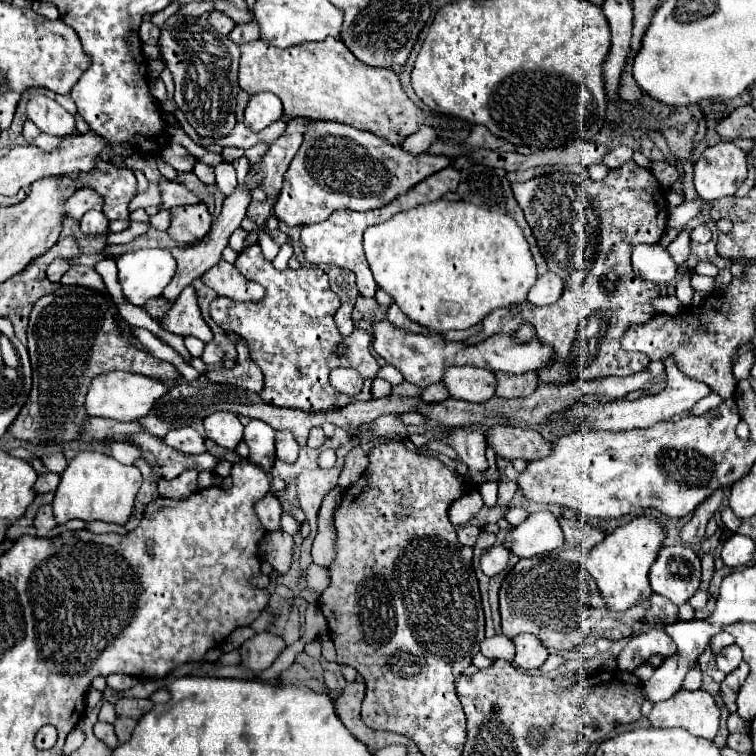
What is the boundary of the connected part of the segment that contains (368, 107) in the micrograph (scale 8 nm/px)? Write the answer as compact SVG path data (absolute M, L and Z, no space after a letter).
M327 38L323 42L305 42L285 50L275 48L263 40L243 44L239 86L249 94L273 92L279 96L283 100L283 120L291 120L295 116L311 120L333 120L373 132L375 136L391 140L393 144L403 142L423 124L447 130L461 130L465 126L463 120L441 120L441 116L415 106L403 92L393 70L363 64L337 38Z

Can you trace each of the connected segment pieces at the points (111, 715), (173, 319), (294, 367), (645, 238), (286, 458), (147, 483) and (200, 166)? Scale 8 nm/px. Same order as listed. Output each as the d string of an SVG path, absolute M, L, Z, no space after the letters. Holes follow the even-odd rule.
M104 702L98 714L98 720L101 722L111 722L111 724L113 724L113 722L117 720L115 706L110 702Z
M187 286L173 302L171 310L167 312L167 318L161 322L161 328L179 336L195 336L203 342L213 340L213 332L207 330L205 320L199 316L197 296L191 286Z
M259 244L243 250L235 260L235 266L239 268L239 272L243 272L245 278L265 288L263 302L235 302L219 296L209 304L209 314L225 332L235 332L247 342L251 360L261 368L265 378L261 390L263 400L269 398L279 408L327 412L331 408L343 408L357 400L373 398L371 382L379 372L379 364L369 350L373 336L357 326L347 338L339 336L339 330L333 322L333 316L339 308L339 296L331 292L325 270L317 266L301 266L299 270L277 270L261 254ZM341 340L349 348L349 354L345 358L339 358L333 352L335 344L339 344ZM265 342L273 342L271 348L265 350ZM339 366L351 366L359 370L359 374L365 378L361 394L343 396L333 390L333 386L329 384L329 372Z
M627 162L621 168L615 168L609 172L609 176L603 182L585 182L579 174L569 172L551 172L537 178L531 178L521 184L513 184L513 194L517 204L523 208L525 218L533 230L533 236L537 238L539 250L543 258L547 260L549 270L559 274L565 282L563 294L555 304L537 308L529 306L525 310L525 302L519 304L519 312L513 308L497 308L493 314L487 314L483 320L483 332L477 336L471 336L467 342L479 342L485 340L489 334L497 332L513 332L519 328L519 324L531 324L537 332L537 338L551 344L557 352L557 362L539 370L537 376L541 382L553 382L553 384L565 384L569 380L577 378L605 378L605 376L629 376L635 372L641 372L647 368L649 358L645 362L643 352L625 352L621 350L621 338L623 332L627 332L627 326L647 322L655 316L653 300L659 298L659 286L651 284L643 278L637 278L631 270L631 250L637 244L651 244L659 242L667 220L665 220L665 194L659 190L659 182L655 176L637 166L635 162Z
M277 432L275 434L275 452L277 452L277 458L283 460L283 462L289 462L293 464L299 456L299 444L295 442L295 438L291 436L291 432Z
M143 459L136 460L133 464L140 470L143 477L137 498L135 498L135 508L137 508L139 512L143 512L145 506L159 496L159 494L157 494L157 480L151 476L151 470L149 470L149 466L145 464Z
M197 161L195 165L195 176L203 182L203 184L215 184L215 168L213 166L207 165L201 161Z

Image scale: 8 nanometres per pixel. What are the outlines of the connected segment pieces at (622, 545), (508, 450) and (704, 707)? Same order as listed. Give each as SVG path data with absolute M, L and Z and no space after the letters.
M637 516L629 524L623 524L615 528L611 534L607 534L605 540L599 542L599 546L595 546L589 552L585 566L597 580L597 586L605 598L607 610L623 612L653 594L649 586L649 570L651 570L649 566L655 562L665 536L667 536L667 530L657 518Z
M495 426L487 436L487 444L495 450L495 454L507 456L507 460L523 458L531 462L551 452L551 442L545 440L539 432L527 428Z
M679 690L669 700L657 702L649 714L655 728L685 728L699 738L713 740L719 732L721 710L715 698L705 690Z

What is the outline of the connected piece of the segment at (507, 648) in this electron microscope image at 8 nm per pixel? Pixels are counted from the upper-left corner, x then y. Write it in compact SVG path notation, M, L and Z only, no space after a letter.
M497 634L497 636L485 638L481 642L481 654L487 656L487 658L493 658L493 660L503 658L507 662L513 662L513 658L515 658L515 646L513 646L513 642L507 636Z

